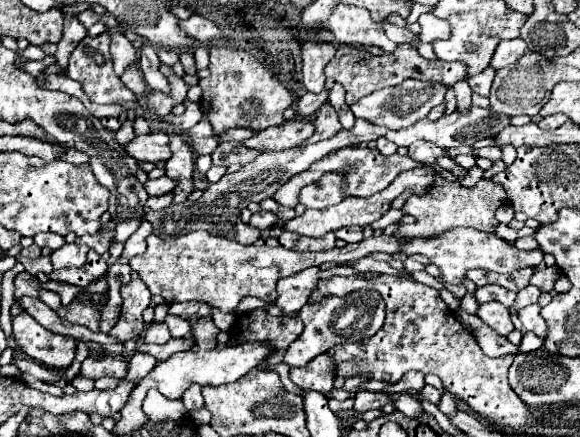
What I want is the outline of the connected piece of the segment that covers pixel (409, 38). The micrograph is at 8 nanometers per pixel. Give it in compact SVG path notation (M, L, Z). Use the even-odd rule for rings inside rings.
M387 19L382 20L380 24L385 34L389 36L389 40L393 40L393 42L397 42L397 44L409 44L409 46L413 46L413 48L419 46L419 36L413 34L413 32L409 32L407 28L395 28L395 24L389 22Z

